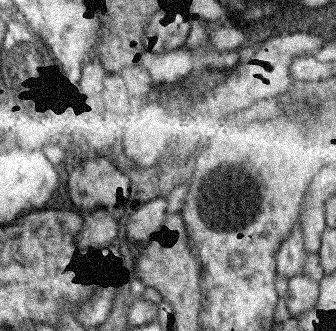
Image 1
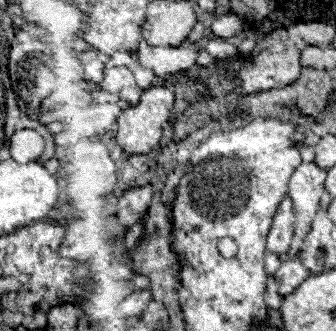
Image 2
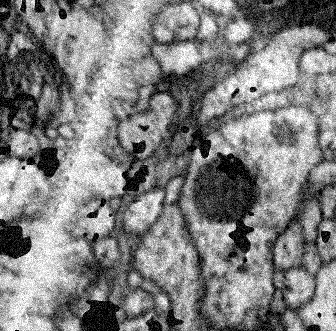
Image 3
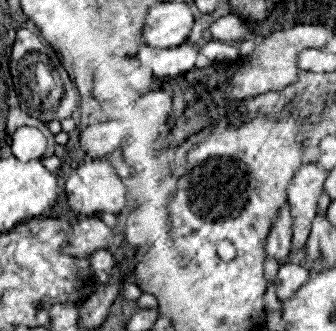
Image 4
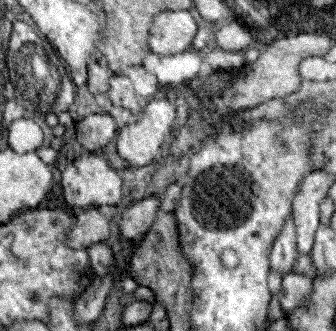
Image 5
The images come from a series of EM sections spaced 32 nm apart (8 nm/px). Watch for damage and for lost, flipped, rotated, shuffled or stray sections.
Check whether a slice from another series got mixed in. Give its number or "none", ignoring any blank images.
none

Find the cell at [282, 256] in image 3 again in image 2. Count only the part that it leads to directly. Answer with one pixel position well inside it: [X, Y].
[280, 237]

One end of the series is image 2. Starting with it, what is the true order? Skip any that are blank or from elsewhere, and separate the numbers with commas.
2, 4, 5, 1, 3

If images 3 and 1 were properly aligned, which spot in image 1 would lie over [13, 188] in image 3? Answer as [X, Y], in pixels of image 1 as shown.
[23, 180]

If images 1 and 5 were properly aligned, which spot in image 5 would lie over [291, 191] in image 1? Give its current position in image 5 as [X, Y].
[284, 191]

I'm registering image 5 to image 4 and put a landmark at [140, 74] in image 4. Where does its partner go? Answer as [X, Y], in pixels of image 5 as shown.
[145, 82]

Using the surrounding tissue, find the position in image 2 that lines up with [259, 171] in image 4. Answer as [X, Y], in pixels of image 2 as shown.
[261, 168]

